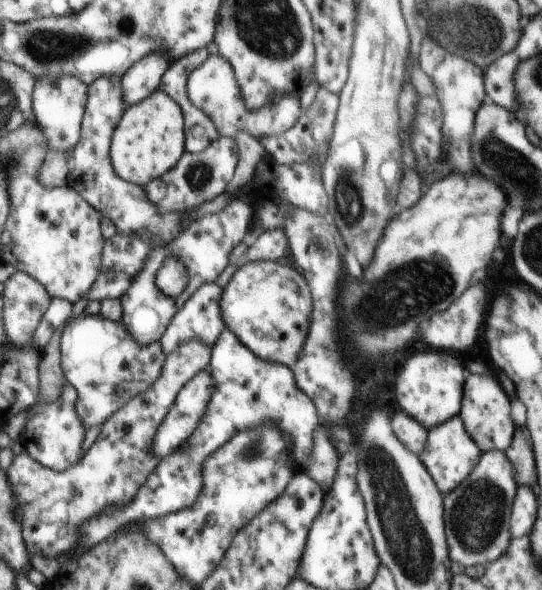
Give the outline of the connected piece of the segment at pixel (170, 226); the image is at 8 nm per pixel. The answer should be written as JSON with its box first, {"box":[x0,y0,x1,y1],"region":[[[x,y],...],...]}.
{"box":[68,76,195,247],"region":[[[122,76],[100,77],[92,83],[92,87],[88,86],[88,115],[83,115],[84,139],[80,141],[80,147],[73,147],[70,155],[68,185],[72,191],[78,192],[94,206],[94,209],[98,209],[104,218],[110,219],[118,233],[124,235],[140,233],[150,241],[152,247],[166,247],[194,223],[195,217],[184,219],[184,212],[158,213],[156,205],[148,201],[144,186],[124,181],[116,175],[111,161],[111,143],[116,125],[126,113],[122,97]]]}

